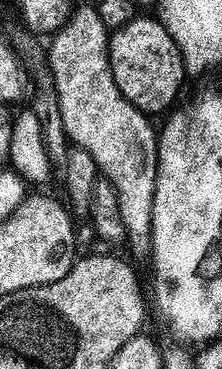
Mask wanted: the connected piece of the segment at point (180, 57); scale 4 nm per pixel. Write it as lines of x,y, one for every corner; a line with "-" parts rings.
139,18
111,35
110,69
120,94
133,108
151,118
157,118
161,112
169,113
179,103
182,87
188,84
185,55
157,18

